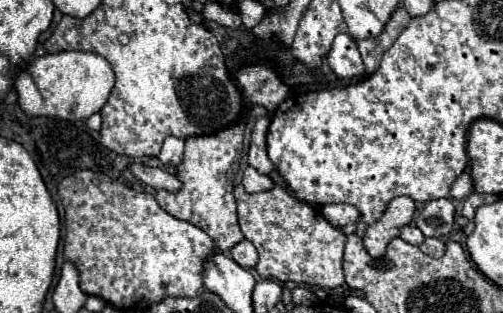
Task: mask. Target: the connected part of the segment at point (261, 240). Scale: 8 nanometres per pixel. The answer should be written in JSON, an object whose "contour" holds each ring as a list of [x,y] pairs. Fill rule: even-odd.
{"contour":[[[241,184],[237,186],[237,216],[243,236],[257,248],[259,264],[255,270],[261,278],[281,282],[299,282],[319,288],[339,288],[343,284],[343,248],[347,236],[341,228],[331,226],[307,202],[299,202],[281,186],[267,192],[249,194]]]}

